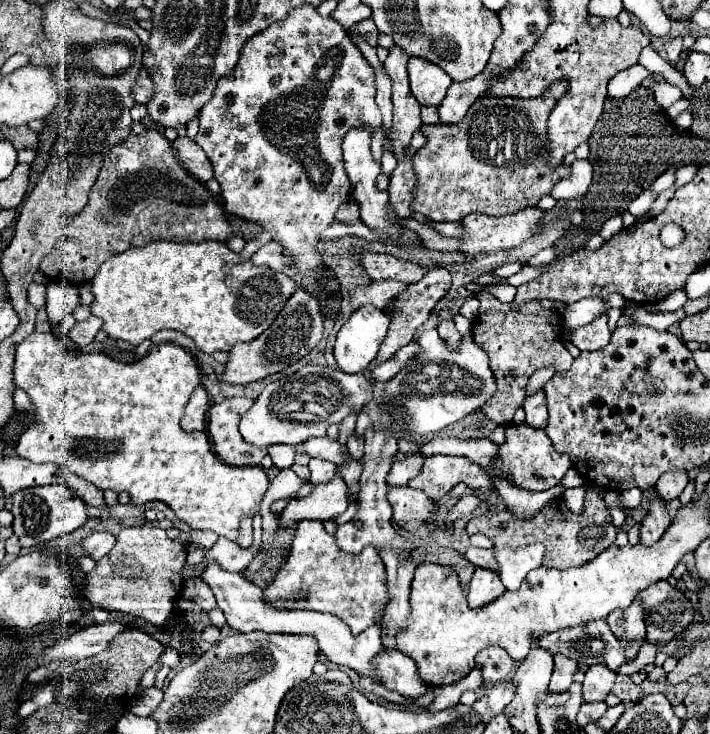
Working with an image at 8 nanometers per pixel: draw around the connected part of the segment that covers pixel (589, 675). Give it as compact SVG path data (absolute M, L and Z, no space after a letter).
M604 663L600 665L592 665L586 671L586 679L584 679L584 699L586 701L604 701L608 697L608 693L612 691L616 681L616 673L610 671Z

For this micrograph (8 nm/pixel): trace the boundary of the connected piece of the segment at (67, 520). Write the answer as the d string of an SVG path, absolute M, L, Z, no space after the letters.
M46 485L46 487L30 487L14 493L12 497L12 515L14 515L14 535L18 537L22 547L34 547L38 543L62 537L82 527L88 521L86 503L70 491L66 485Z

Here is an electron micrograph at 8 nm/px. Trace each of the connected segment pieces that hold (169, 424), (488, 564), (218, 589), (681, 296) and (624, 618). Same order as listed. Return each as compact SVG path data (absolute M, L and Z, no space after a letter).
M32 333L28 335L18 347L16 347L16 361L14 361L14 385L22 391L26 391L34 403L34 425L20 437L18 445L16 445L16 453L24 459L30 459L32 463L56 463L58 467L64 467L72 473L76 473L78 477L94 483L96 487L100 489L112 489L116 493L120 491L126 491L130 495L130 503L132 505L144 505L148 501L162 501L166 503L168 507L174 509L176 517L180 521L184 521L186 525L190 525L192 529L204 529L204 531L216 531L218 535L224 535L224 537L236 537L238 535L238 527L240 527L240 519L242 517L254 517L260 513L260 503L264 499L264 493L268 489L268 477L266 473L262 471L262 467L232 467L232 465L226 465L222 459L218 459L216 453L212 453L212 445L210 445L210 439L206 437L204 431L194 431L194 433L184 433L180 429L180 420L183 416L186 404L190 399L190 393L194 391L194 387L200 383L200 373L198 373L198 367L194 363L194 357L184 351L182 347L178 345L172 345L172 343L162 343L162 345L152 345L152 351L136 361L136 363L130 363L130 365L124 365L124 363L118 363L118 361L112 361L110 357L106 357L104 353L82 353L80 357L76 355L70 355L66 353L56 337L52 333Z
M468 547L466 551L466 559L470 563L474 563L476 567L484 567L484 569L492 569L492 571L500 571L496 557L492 555L492 551L488 549L476 549L476 547Z
M210 563L204 569L204 583L210 585L214 591L214 597L218 601L218 607L224 611L226 621L230 627L234 627L240 633L252 633L252 631L264 631L264 633L308 633L318 641L320 651L326 655L328 661L336 665L346 665L348 669L354 669L358 675L372 679L374 683L380 683L374 677L374 659L384 651L384 645L380 641L380 627L370 627L362 635L354 637L350 629L340 621L338 617L332 617L328 613L318 611L306 611L306 609L276 609L264 601L264 593L258 585L246 581L242 573L228 573L220 569L218 563Z
M682 289L670 293L666 299L662 299L660 303L656 303L658 311L660 313L666 313L666 311L676 311L676 309L682 309L686 303L686 293Z
M636 599L624 611L610 613L606 621L610 625L610 631L618 639L624 639L624 643L628 643L628 663L632 663L636 659L638 649L640 649L640 645L644 641L644 635L646 635L646 627L644 627L644 621L642 621L640 599Z

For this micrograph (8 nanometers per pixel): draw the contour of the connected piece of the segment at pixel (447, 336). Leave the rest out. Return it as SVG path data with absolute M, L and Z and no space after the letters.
M452 319L442 321L442 323L438 325L438 333L440 333L440 337L446 341L446 345L448 345L450 349L454 349L454 345L458 345L458 343L460 343L460 333L456 331L456 327L454 327L454 321L452 321Z

